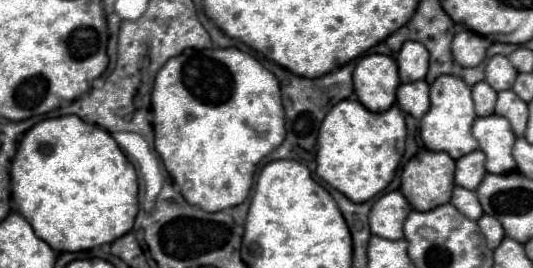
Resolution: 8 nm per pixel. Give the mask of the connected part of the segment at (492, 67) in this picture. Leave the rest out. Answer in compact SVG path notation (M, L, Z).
M493 56L487 62L485 68L485 82L491 84L493 90L509 90L513 86L513 80L517 78L517 70L505 56Z

